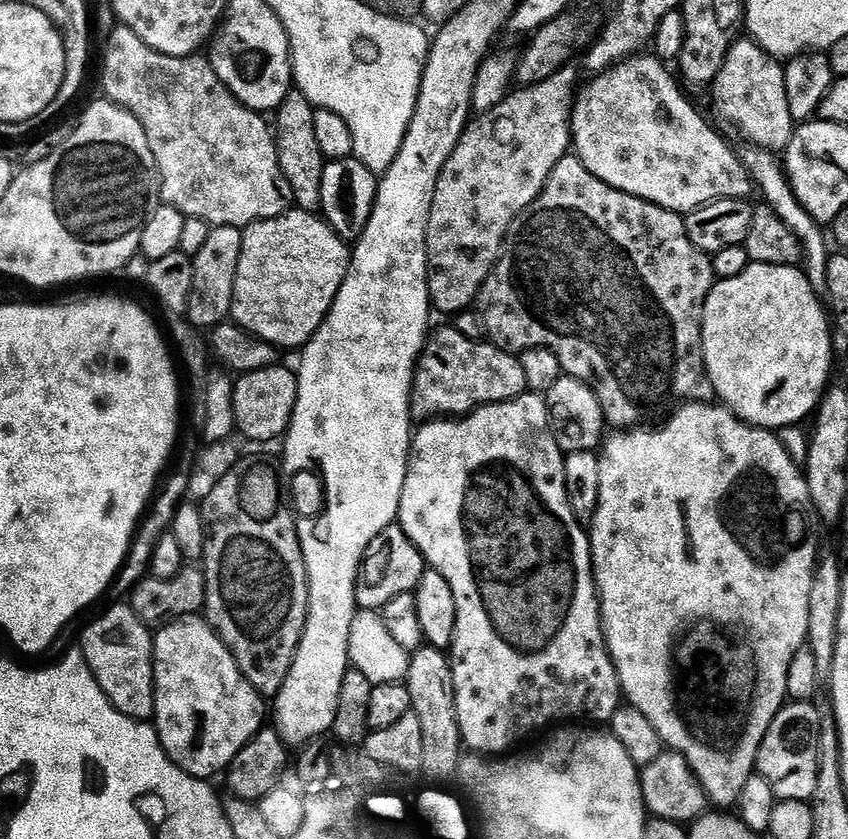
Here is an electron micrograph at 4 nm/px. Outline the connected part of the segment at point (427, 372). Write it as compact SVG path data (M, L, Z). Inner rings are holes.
M456 328L435 329L429 335L412 386L412 415L417 421L459 418L486 404L513 400L529 391L520 356L481 340L472 341Z

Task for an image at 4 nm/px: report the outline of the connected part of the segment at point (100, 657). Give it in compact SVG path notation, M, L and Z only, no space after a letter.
M131 603L116 604L104 612L84 632L78 647L106 694L106 698L122 714L147 721L153 715L154 685L152 683L153 633L136 617Z

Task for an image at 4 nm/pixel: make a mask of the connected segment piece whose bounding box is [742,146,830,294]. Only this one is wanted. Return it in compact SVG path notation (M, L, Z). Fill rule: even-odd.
M755 146L749 147L743 153L742 159L744 165L748 168L749 173L758 181L758 190L764 194L763 203L774 210L776 214L792 230L797 238L800 239L800 245L804 248L802 257L803 267L806 269L806 275L810 286L818 294L827 293L828 283L826 282L826 266L830 255L829 237L826 235L825 229L816 223L811 214L804 209L804 205L797 198L795 190L792 188L792 182L788 179L787 171L779 159L773 153Z

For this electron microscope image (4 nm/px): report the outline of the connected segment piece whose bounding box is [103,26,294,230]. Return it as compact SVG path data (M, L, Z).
M116 26L116 29L108 36L108 49L104 52L104 92L103 95L111 100L113 104L118 104L130 110L138 118L138 122L144 124L146 130L146 138L150 142L150 150L156 159L156 174L158 177L158 196L163 203L173 204L185 217L201 220L207 226L215 226L217 228L239 228L241 230L248 227L249 224L256 220L269 220L275 216L280 216L283 212L289 211L293 207L294 201L292 191L290 190L290 182L286 182L286 178L282 174L282 166L278 162L278 154L276 153L276 137L273 129L270 127L263 115L253 112L252 109L241 102L229 88L220 81L218 74L214 74L211 63L207 59L203 60L203 55L194 56L167 56L166 54L158 54L158 50L154 50L150 46L146 46L146 42L142 42L142 38L138 38L138 34L134 34L134 30L123 26Z

